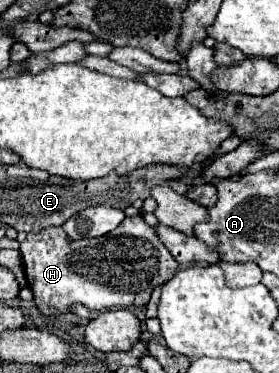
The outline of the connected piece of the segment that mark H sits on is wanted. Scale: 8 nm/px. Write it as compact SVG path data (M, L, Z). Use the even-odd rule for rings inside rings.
M126 217L106 237L80 241L72 241L62 227L28 233L20 243L20 253L34 303L42 315L50 317L70 313L76 303L92 311L146 305L152 289L168 281L178 269L176 259L156 241L154 227L146 225L142 217Z

